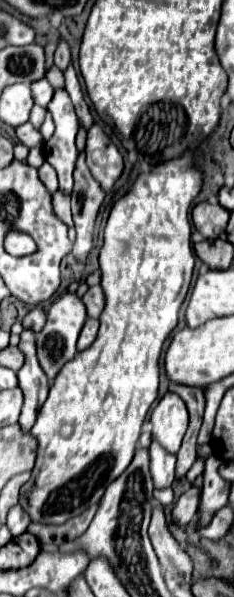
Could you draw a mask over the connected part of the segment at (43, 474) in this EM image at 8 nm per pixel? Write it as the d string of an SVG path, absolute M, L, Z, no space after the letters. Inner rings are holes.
M191 151L181 159L161 163L147 175L139 175L131 191L121 197L107 219L105 243L99 253L101 287L105 295L105 309L99 317L101 327L93 345L79 351L73 361L57 373L47 401L31 429L39 441L37 461L31 479L23 485L19 503L35 523L65 523L81 515L89 505L99 503L109 483L113 483L131 463L141 425L159 387L159 355L167 335L177 325L179 307L187 295L193 273L193 247L189 207L201 191L201 173L193 167L185 169Z

